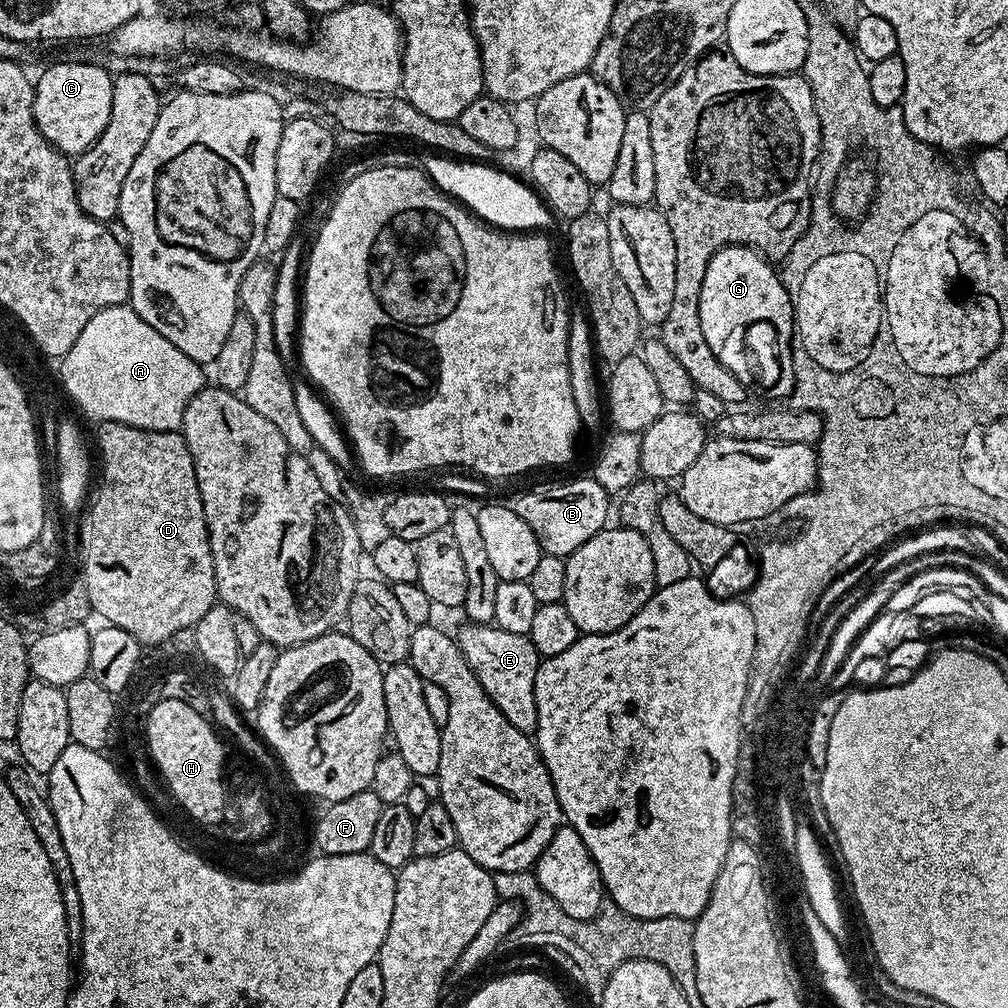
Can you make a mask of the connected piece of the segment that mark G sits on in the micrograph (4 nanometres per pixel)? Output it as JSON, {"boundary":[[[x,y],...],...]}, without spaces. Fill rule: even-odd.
{"boundary":[[[743,244],[723,248],[706,266],[698,314],[706,343],[720,362],[744,381],[749,393],[757,392],[768,402],[780,402],[783,396],[791,397],[796,384],[792,352],[794,296],[772,268],[755,248]],[[756,331],[772,336],[772,349],[765,356],[756,356],[752,345]]]}

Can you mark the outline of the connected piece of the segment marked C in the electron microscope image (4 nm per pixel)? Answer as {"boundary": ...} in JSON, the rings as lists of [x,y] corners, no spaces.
{"boundary":[[[55,63],[35,81],[34,118],[38,130],[55,148],[65,154],[79,154],[98,139],[108,124],[113,77],[93,64]]]}

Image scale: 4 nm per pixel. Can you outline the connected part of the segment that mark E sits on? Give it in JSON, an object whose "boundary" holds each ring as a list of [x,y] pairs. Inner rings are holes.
{"boundary":[[[468,622],[465,625],[461,632],[455,633],[456,642],[470,670],[474,670],[478,682],[482,682],[482,690],[486,690],[494,706],[506,714],[510,726],[518,726],[518,730],[529,734],[535,733],[538,706],[534,702],[534,678],[540,669],[540,651],[528,635],[510,634],[510,630],[502,630],[492,624]]]}

